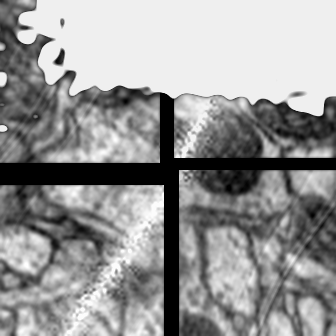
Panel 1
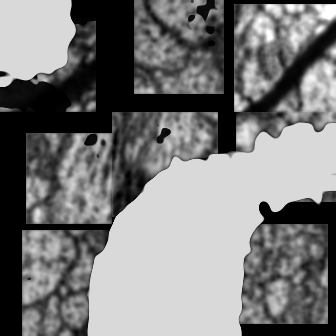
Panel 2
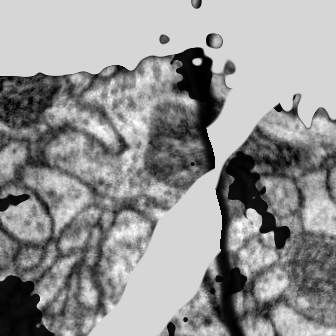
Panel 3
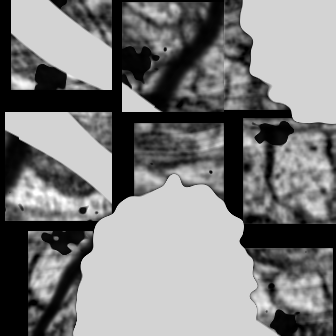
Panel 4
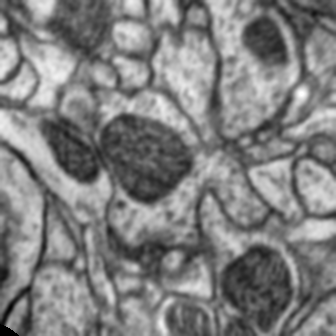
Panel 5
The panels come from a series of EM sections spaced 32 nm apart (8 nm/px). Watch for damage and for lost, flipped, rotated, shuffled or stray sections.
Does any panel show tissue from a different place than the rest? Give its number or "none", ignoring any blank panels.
2

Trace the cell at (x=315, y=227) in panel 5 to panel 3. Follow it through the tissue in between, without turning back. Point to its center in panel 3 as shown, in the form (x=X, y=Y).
(x=3, y=168)

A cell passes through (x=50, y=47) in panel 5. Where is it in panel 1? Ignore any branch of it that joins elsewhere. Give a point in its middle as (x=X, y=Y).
(x=320, y=182)

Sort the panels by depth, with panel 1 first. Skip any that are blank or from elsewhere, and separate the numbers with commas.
1, 4, 3, 5

